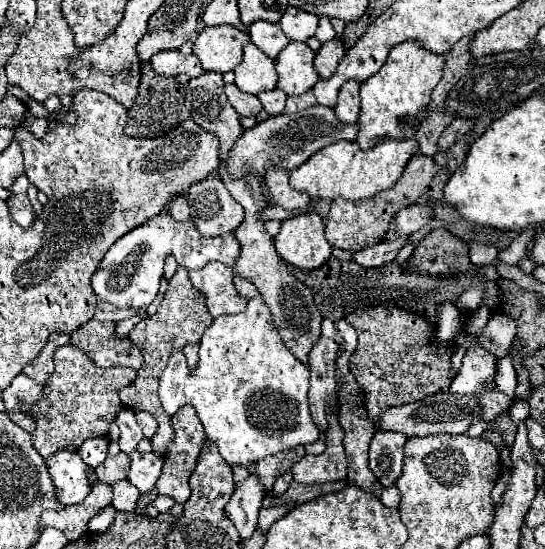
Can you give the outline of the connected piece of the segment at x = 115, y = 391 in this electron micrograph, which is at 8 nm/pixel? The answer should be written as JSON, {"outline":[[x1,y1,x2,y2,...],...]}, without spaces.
{"outline":[[63,345,55,351,55,371,49,375,43,395,35,401,29,409,35,421,33,447,43,455,49,457,61,449,79,449,85,439,103,437,109,433,109,425,115,415,121,411,119,391,133,383,137,371,131,367,111,367,103,369,93,365,93,361,85,355,85,351]]}

